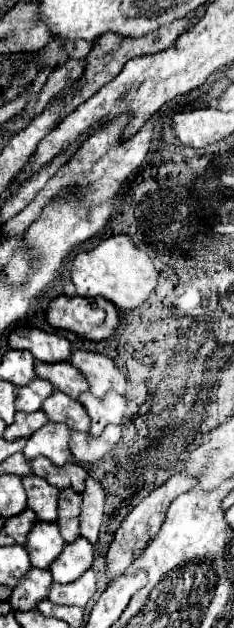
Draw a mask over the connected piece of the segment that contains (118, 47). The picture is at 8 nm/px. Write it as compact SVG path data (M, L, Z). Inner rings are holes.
M185 17L185 19L177 19L173 23L167 23L167 25L161 25L159 29L143 35L143 37L119 37L117 33L105 33L103 37L99 37L99 41L95 41L91 53L87 55L87 71L83 73L83 77L87 77L87 85L83 85L81 93L65 107L63 111L63 117L67 113L71 113L77 105L81 105L83 101L87 101L91 95L95 95L105 83L109 83L113 77L119 75L119 71L123 69L123 65L133 59L133 57L141 57L141 55L151 55L151 53L159 53L167 47L171 47L175 43L175 39L187 29L193 25L193 17Z

